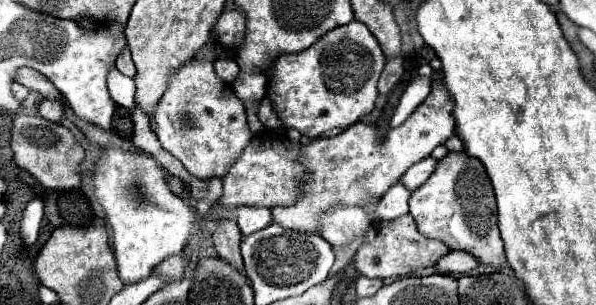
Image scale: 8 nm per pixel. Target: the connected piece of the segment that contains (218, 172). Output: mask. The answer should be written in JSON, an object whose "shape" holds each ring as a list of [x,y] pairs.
{"shape":[[[208,42],[192,60],[178,68],[168,90],[158,102],[156,112],[150,116],[162,148],[174,154],[188,168],[188,172],[200,180],[224,176],[226,168],[238,160],[242,148],[246,148],[246,144],[252,140],[244,104],[236,98],[232,86],[216,76],[214,62],[214,44]]]}

